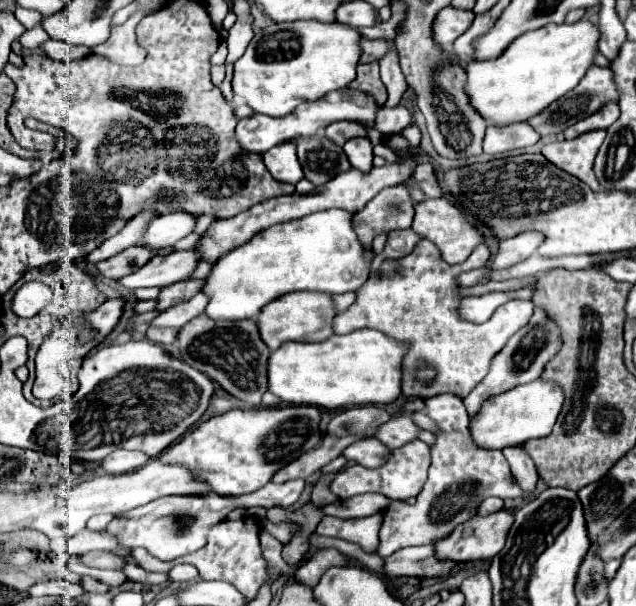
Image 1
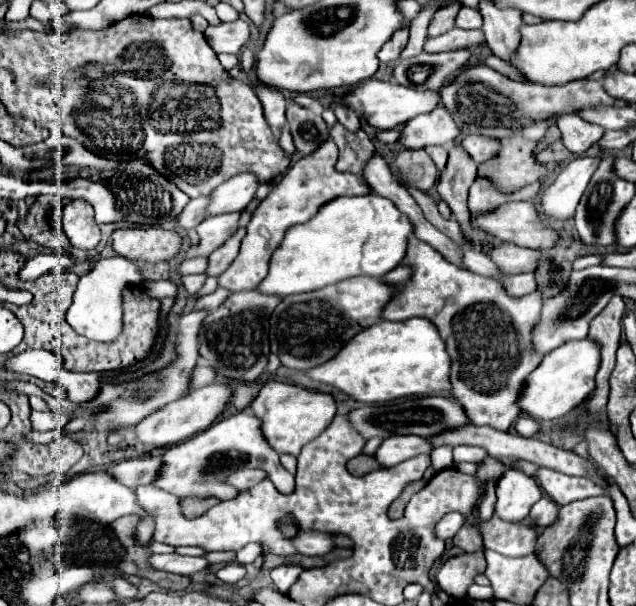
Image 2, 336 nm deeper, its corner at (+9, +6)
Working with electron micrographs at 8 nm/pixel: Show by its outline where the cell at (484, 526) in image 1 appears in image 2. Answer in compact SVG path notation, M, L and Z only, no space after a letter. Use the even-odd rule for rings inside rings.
M512 468L504 472L504 476L496 484L496 508L494 512L508 522L520 522L528 518L532 504L536 504L542 496L540 486L532 476Z

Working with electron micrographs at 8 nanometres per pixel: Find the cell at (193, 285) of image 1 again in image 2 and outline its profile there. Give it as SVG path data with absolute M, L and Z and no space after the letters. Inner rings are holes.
M240 228L232 238L228 238L228 242L224 242L220 248L216 248L210 254L210 264L208 264L208 272L206 272L208 276L220 276L220 272L224 272L234 262L244 234L246 234L246 228Z

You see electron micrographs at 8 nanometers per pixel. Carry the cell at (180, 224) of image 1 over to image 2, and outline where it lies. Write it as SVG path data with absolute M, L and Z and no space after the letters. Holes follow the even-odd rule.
M248 172L232 176L232 180L226 180L210 194L212 202L208 206L208 214L214 216L224 212L242 212L254 200L258 186L260 180Z

